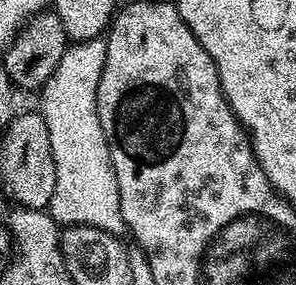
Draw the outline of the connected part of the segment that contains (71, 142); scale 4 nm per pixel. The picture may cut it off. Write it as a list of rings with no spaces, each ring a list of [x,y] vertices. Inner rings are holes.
[[[104,39],[74,43],[66,49],[49,81],[39,89],[39,111],[51,134],[51,154],[55,154],[55,194],[51,194],[47,211],[58,225],[82,224],[120,237],[126,227],[119,208],[119,186],[97,113],[97,91],[104,66]]]

